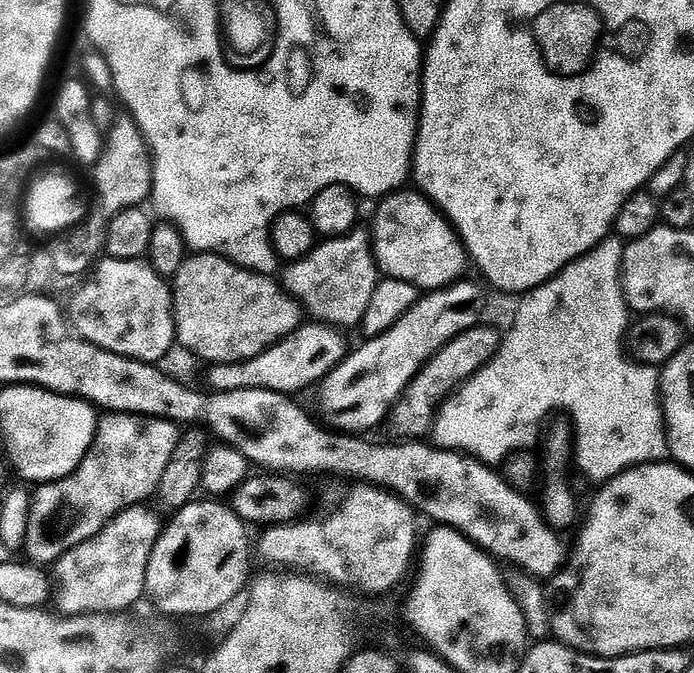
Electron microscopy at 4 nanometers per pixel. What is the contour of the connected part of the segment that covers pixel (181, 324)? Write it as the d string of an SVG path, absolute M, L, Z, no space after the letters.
M214 252L189 255L174 277L174 307L176 310L176 338L179 347L188 349L197 360L209 360L209 365L242 363L258 358L300 329L305 319L301 301L288 295L272 276L261 276L239 268L225 256Z

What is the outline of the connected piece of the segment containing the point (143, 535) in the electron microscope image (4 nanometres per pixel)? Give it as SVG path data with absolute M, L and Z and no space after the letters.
M148 506L128 508L113 518L94 538L82 542L82 546L70 550L61 560L55 561L56 576L60 579L61 590L64 591L60 596L59 611L64 616L127 613L134 609L132 607L140 599L145 599L148 587L148 563L152 558L148 548L154 550L158 538L162 535L162 520L152 520L156 512L148 516L151 510L152 508Z

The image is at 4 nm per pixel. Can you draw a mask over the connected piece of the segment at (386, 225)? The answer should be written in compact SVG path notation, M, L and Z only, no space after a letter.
M408 191L394 192L379 201L380 209L376 212L376 230L374 229L375 253L379 267L391 279L412 284L417 290L441 290L449 287L463 277L460 275L467 270L468 264L470 268L470 253L464 247L460 233L456 231L439 207L419 191Z

